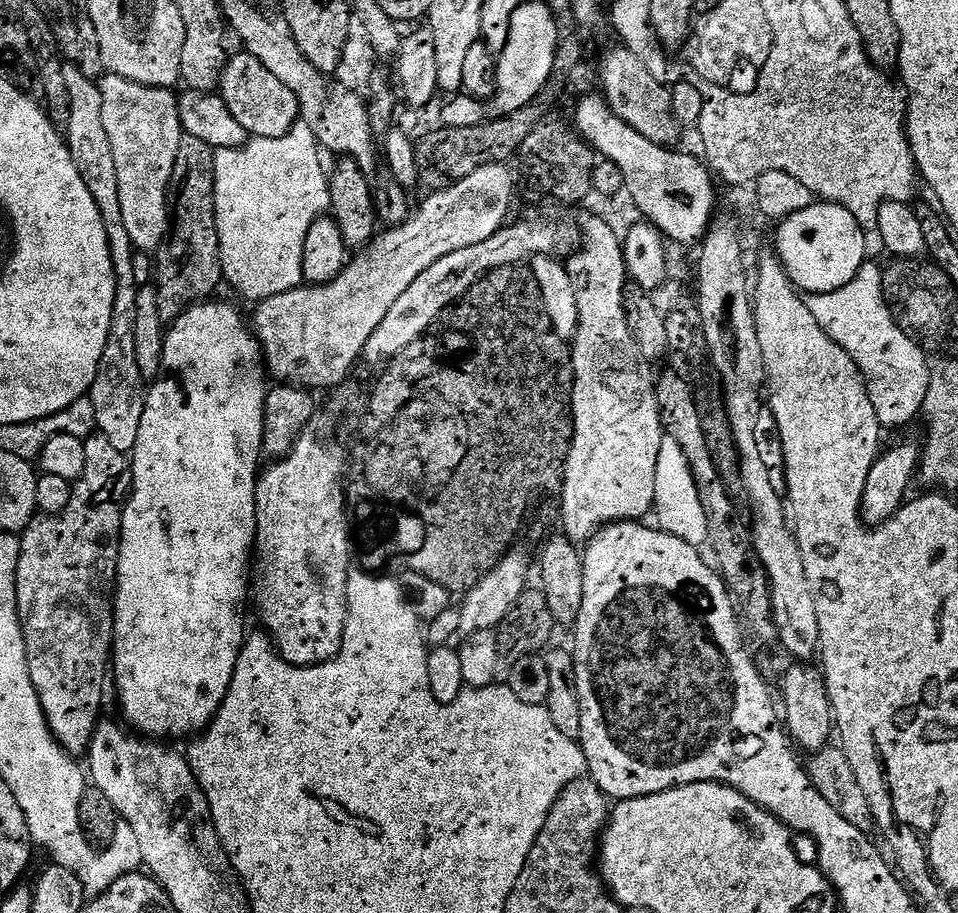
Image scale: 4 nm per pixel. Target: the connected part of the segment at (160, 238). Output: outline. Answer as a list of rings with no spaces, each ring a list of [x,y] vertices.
[[[105,74],[100,77],[98,83],[102,94],[102,123],[106,125],[106,135],[110,137],[110,146],[114,150],[114,166],[118,166],[118,199],[122,201],[122,219],[126,221],[126,230],[130,233],[133,249],[136,252],[154,254],[160,249],[168,233],[168,183],[174,174],[174,158],[178,158],[178,142],[182,142],[186,134],[180,121],[180,102],[175,91],[154,86],[142,86],[138,82],[130,82],[121,76]]]

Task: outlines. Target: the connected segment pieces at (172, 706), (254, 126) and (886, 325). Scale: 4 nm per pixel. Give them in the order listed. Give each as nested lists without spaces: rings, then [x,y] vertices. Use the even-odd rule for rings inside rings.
[[[216,298],[209,299],[207,302],[193,304],[192,307],[184,309],[183,314],[177,320],[171,321],[170,327],[167,329],[164,337],[164,353],[162,354],[160,370],[162,378],[157,379],[147,389],[144,409],[142,410],[142,426],[138,430],[138,442],[134,446],[132,453],[130,453],[132,462],[132,490],[124,505],[124,517],[122,518],[122,526],[120,527],[120,557],[118,558],[118,570],[116,571],[116,595],[114,597],[116,635],[114,637],[114,647],[110,661],[110,668],[114,673],[114,684],[116,680],[116,696],[120,699],[121,710],[124,711],[125,718],[123,717],[123,719],[126,721],[129,729],[135,730],[144,738],[168,738],[164,736],[188,735],[188,737],[191,737],[193,734],[203,733],[204,729],[212,723],[213,716],[218,714],[218,710],[230,690],[230,682],[234,678],[234,666],[238,666],[238,654],[242,650],[246,635],[244,620],[240,617],[240,607],[244,604],[244,595],[247,597],[250,592],[250,565],[254,560],[254,545],[256,542],[256,481],[258,479],[256,473],[256,457],[260,458],[264,450],[264,415],[261,411],[263,411],[264,400],[270,391],[270,384],[266,379],[266,365],[262,359],[260,341],[257,340],[255,331],[250,327],[246,316],[243,316],[234,305],[219,304]]]
[[[237,51],[229,59],[220,79],[218,95],[226,102],[230,114],[238,118],[242,128],[248,132],[249,137],[261,140],[262,138],[282,138],[290,134],[290,130],[300,120],[300,103],[298,98],[283,82],[278,82],[258,58],[249,52]]]
[[[866,262],[858,270],[858,274],[842,290],[834,290],[826,294],[811,293],[807,297],[808,309],[814,318],[818,318],[818,326],[854,358],[858,370],[868,383],[870,402],[874,402],[874,414],[878,414],[878,422],[885,428],[904,428],[912,419],[919,417],[924,411],[926,394],[930,390],[930,378],[932,370],[929,357],[923,348],[920,348],[909,338],[894,322],[894,318],[888,309],[888,303],[884,301],[884,274],[881,265],[876,262]]]

